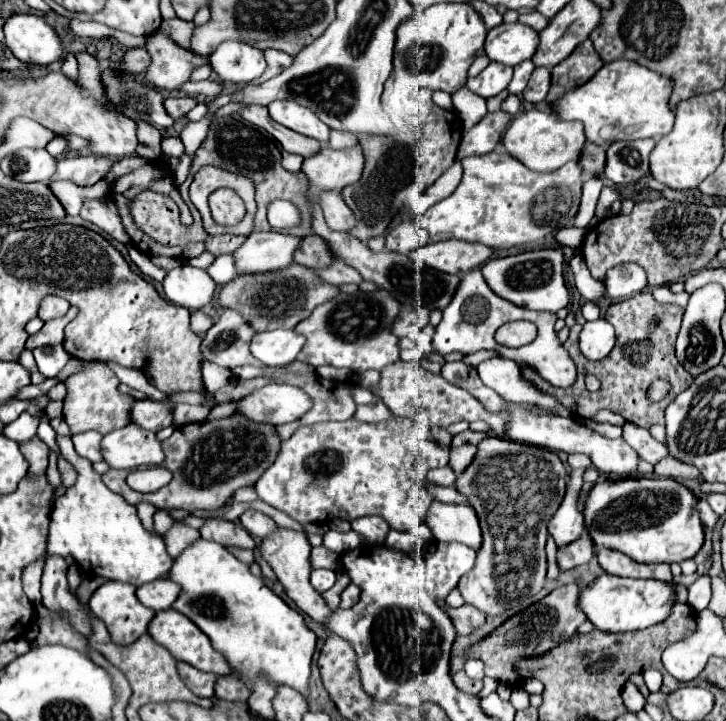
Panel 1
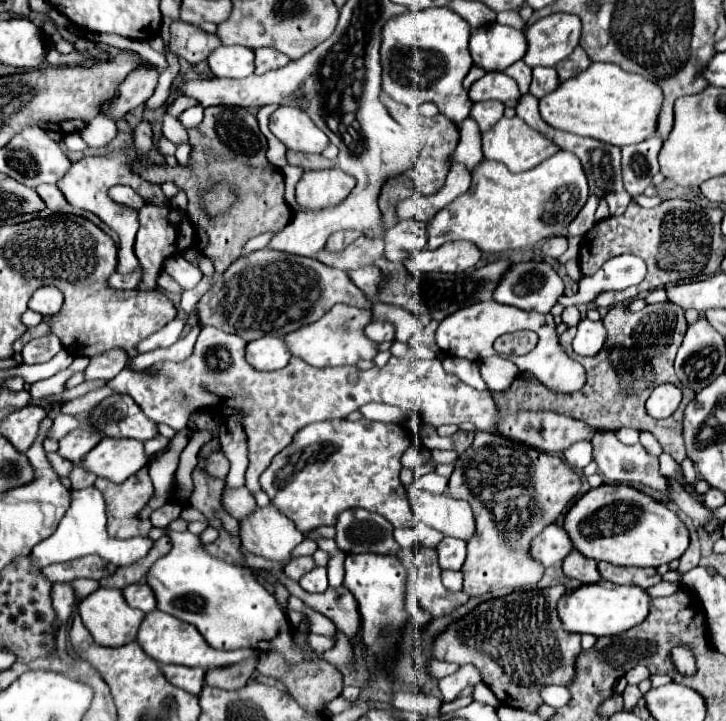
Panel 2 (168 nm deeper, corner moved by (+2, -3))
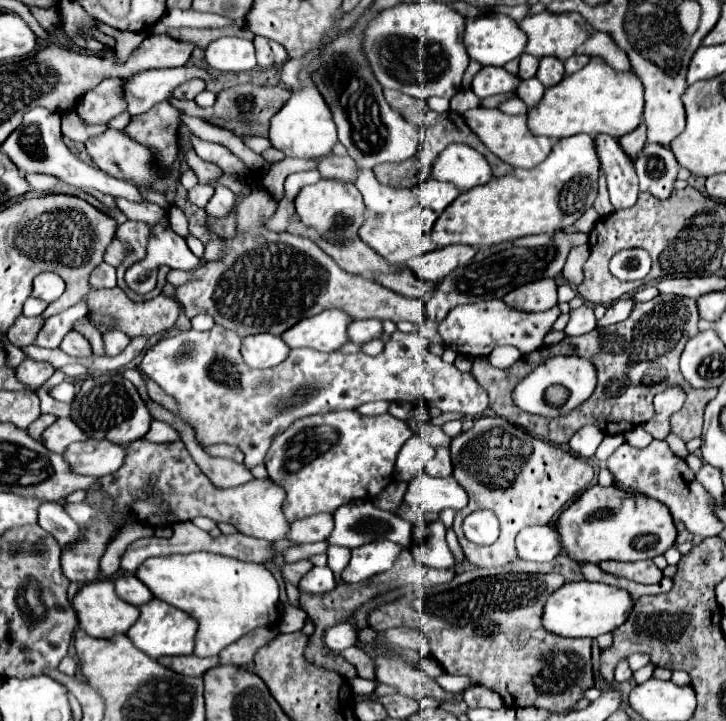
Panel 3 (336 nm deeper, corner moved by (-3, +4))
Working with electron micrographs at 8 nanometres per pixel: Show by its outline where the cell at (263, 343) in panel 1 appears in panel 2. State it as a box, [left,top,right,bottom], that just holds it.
[246,335,290,371]

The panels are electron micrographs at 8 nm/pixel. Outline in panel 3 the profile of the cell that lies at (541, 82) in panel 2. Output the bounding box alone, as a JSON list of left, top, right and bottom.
[537,56,565,88]

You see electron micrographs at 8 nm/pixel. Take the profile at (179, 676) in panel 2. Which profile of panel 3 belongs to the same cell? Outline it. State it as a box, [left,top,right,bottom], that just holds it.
[157,656,217,676]

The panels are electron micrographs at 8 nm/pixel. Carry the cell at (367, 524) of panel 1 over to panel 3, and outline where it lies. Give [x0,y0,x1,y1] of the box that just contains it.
[327,500,411,548]

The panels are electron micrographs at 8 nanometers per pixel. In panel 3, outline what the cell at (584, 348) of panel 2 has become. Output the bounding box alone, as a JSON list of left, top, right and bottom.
[565,306,597,336]

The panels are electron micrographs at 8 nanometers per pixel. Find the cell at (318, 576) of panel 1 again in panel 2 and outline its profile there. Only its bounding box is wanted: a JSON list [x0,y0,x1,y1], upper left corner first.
[300,567,328,593]

